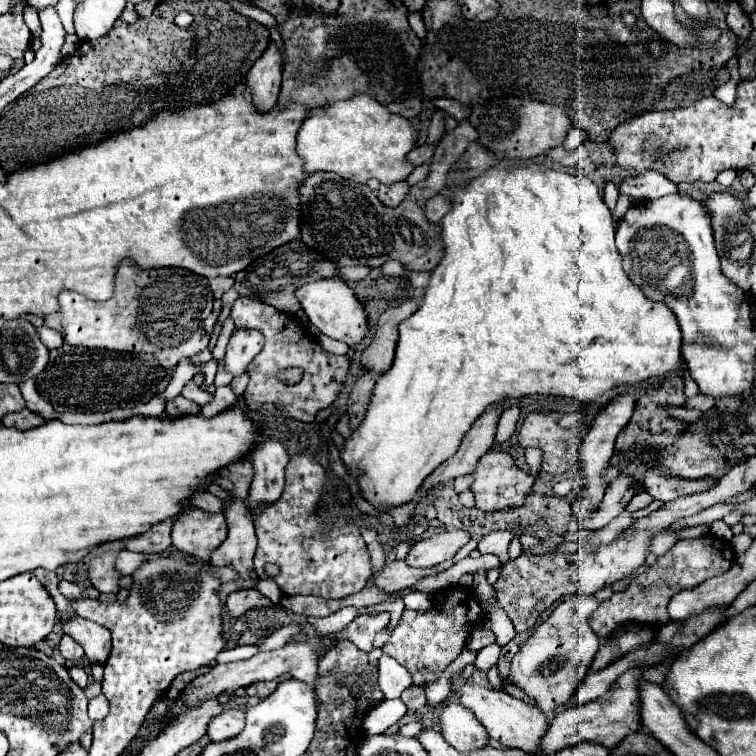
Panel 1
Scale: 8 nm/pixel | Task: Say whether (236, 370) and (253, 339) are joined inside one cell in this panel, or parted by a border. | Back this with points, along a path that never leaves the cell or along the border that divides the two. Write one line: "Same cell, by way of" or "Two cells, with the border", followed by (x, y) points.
Same cell, by way of (245, 358)

